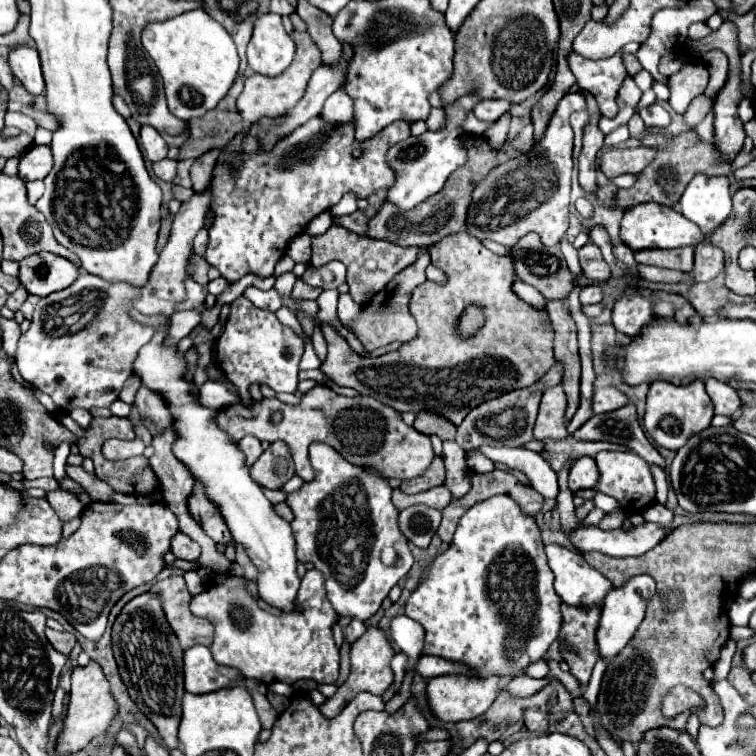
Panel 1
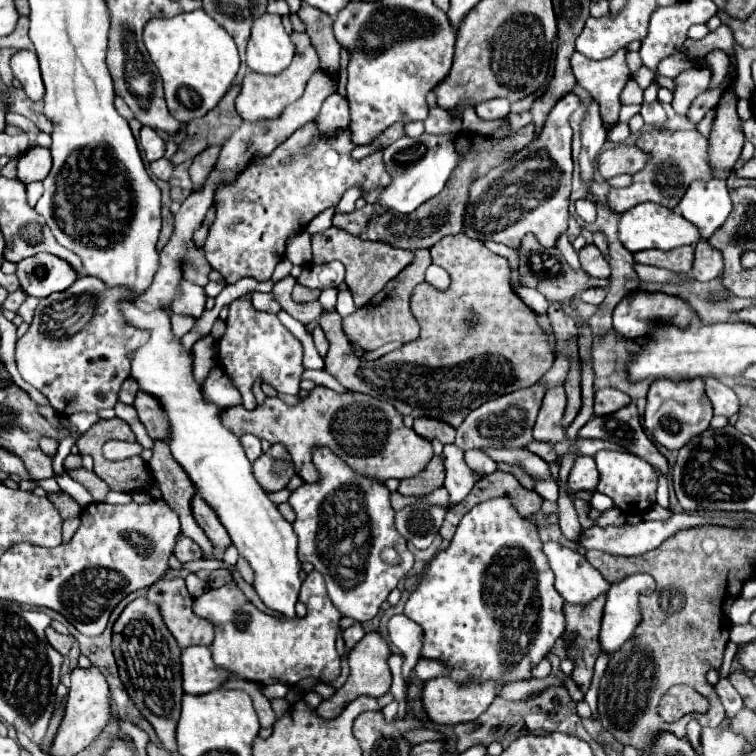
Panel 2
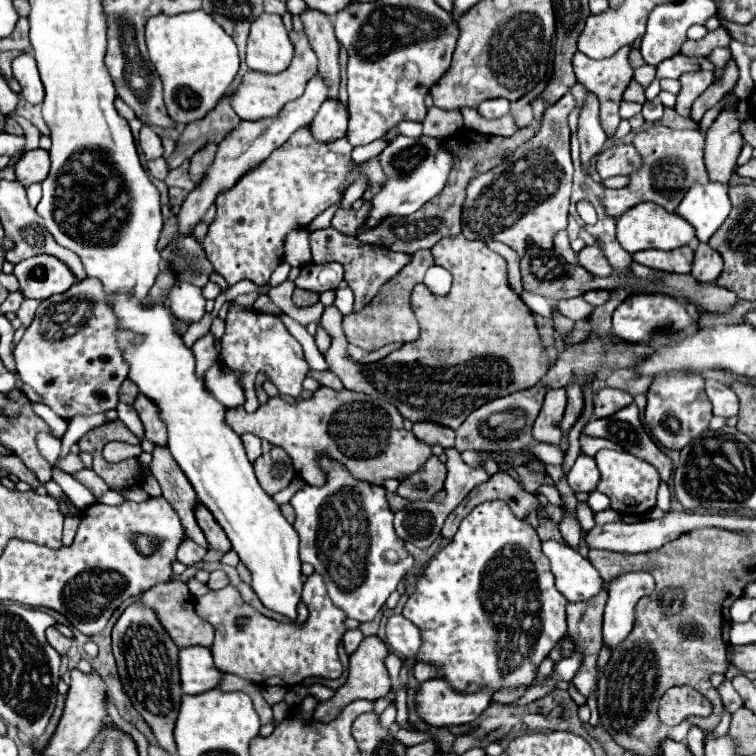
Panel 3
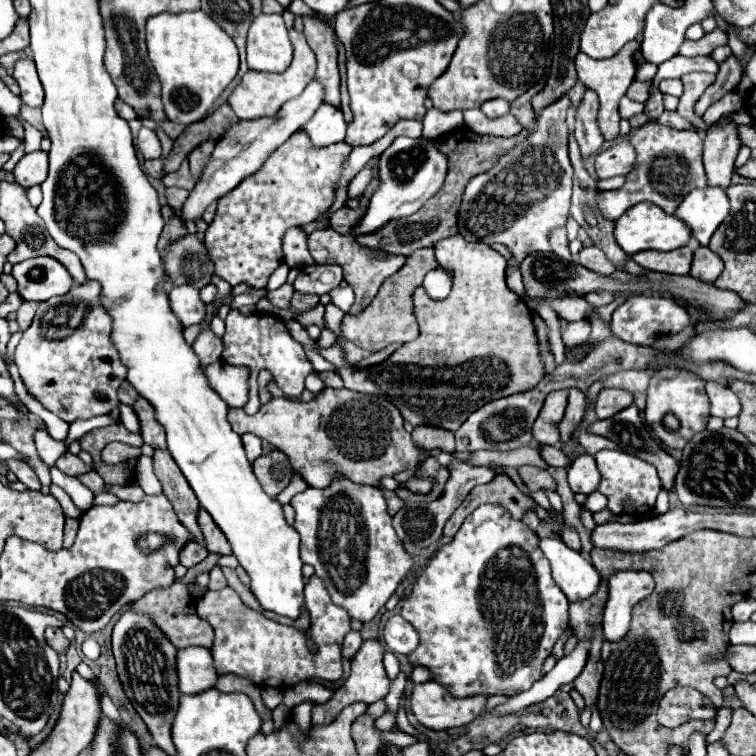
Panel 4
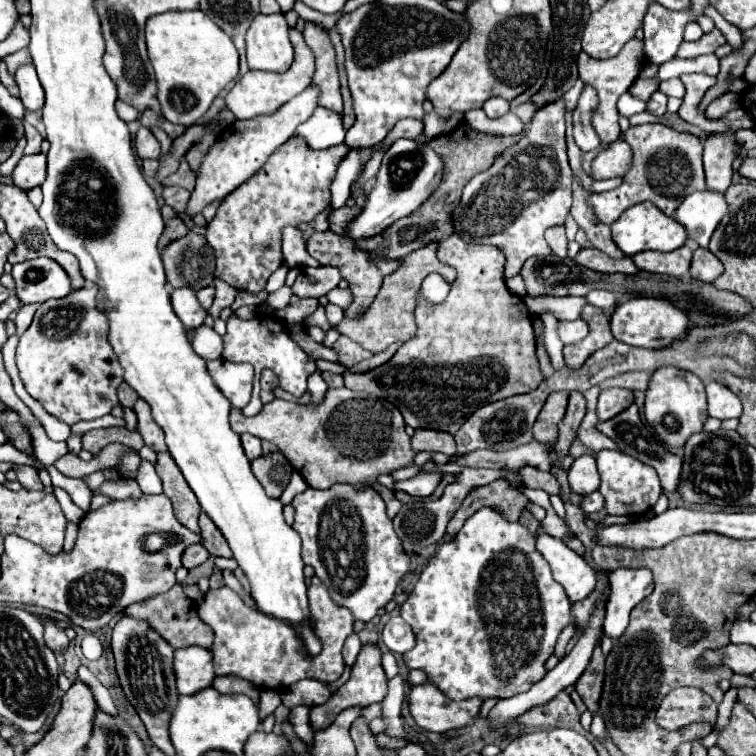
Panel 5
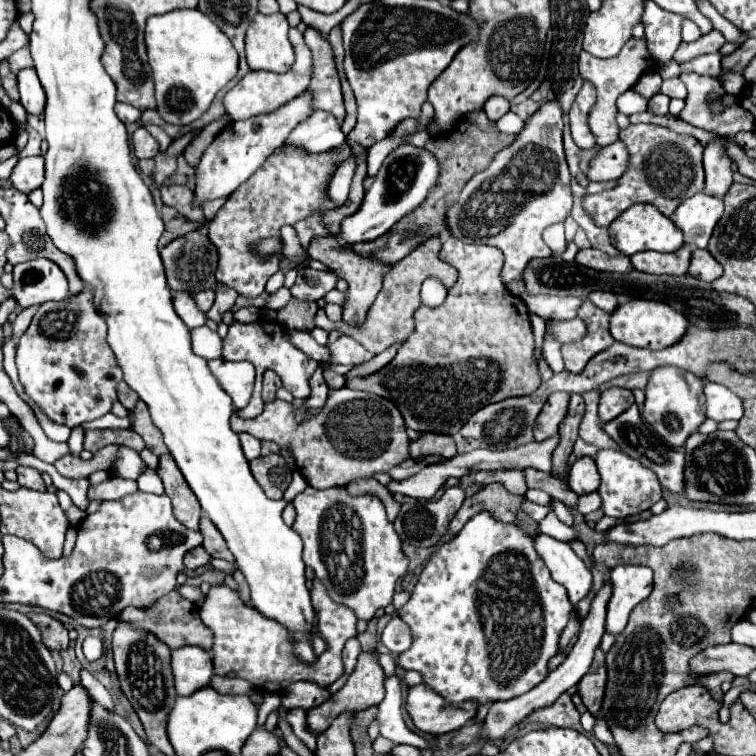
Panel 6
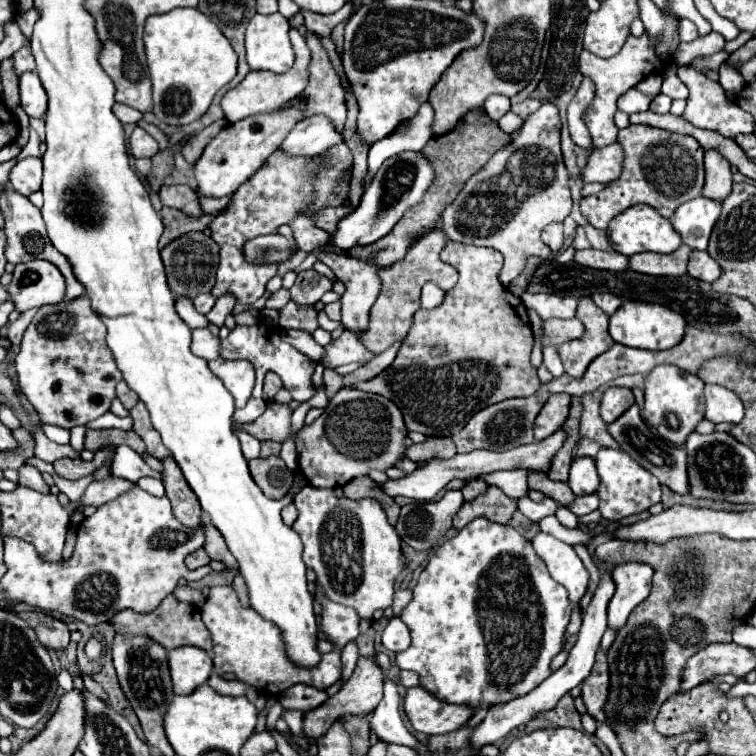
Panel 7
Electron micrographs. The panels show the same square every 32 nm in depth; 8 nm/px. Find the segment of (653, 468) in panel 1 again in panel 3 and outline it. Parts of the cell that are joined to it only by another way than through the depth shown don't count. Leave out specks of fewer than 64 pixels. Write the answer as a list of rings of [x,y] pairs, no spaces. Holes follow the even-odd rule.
[[[664,480],[660,482],[660,488],[658,488],[658,502],[656,502],[658,508],[662,508],[664,512],[670,510],[670,490],[668,490],[668,484],[664,484]]]

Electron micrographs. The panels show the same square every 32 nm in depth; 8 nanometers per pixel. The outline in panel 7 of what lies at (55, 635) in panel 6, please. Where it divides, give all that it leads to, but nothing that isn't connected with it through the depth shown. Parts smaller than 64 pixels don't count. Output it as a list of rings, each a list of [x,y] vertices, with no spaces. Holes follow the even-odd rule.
[[[22,612],[22,616],[34,626],[40,642],[52,650],[64,650],[70,642],[70,630],[62,620],[56,620],[44,612]]]

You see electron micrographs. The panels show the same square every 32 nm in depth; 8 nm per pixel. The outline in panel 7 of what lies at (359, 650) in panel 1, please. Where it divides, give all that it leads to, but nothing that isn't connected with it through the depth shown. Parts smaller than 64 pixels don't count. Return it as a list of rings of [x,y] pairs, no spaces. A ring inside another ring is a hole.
[[[360,656],[354,674],[344,682],[344,686],[334,696],[330,696],[322,706],[318,706],[318,708],[304,714],[304,732],[312,738],[320,738],[332,726],[332,722],[336,718],[344,716],[344,714],[366,714],[366,712],[374,710],[380,704],[382,696],[384,696],[382,686],[384,686],[382,668],[376,664],[376,660]]]

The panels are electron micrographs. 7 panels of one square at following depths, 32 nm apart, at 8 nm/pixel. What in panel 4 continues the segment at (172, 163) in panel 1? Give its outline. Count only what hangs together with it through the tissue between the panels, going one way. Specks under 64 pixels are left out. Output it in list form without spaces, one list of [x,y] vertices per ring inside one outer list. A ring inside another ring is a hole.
[[[158,158],[158,160],[146,160],[146,162],[144,162],[144,172],[146,172],[148,176],[162,178],[162,176],[164,176],[164,164],[162,164],[162,160],[160,160],[160,158]]]

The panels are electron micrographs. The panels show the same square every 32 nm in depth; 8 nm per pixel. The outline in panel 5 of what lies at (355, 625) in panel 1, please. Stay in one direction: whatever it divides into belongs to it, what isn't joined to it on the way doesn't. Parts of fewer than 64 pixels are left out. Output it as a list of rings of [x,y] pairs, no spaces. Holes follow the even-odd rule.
[[[352,632],[352,636],[348,636],[348,640],[344,642],[344,648],[342,648],[342,656],[344,656],[344,662],[346,662],[348,666],[354,664],[354,660],[356,660],[360,648],[362,648],[362,642],[360,642],[358,634]]]

